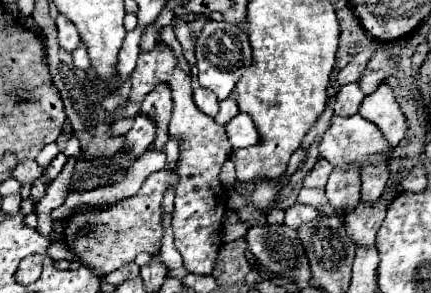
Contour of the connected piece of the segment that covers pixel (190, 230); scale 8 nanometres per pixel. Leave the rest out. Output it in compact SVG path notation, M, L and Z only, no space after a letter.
M155 48L151 52L141 52L137 60L137 68L131 74L131 92L127 96L129 102L143 102L145 96L155 90L157 84L168 84L173 101L171 117L171 136L181 146L179 166L177 166L177 196L175 196L175 214L173 214L173 230L175 230L175 246L183 256L183 264L189 272L209 276L215 270L217 254L221 248L221 228L225 220L227 200L225 188L221 186L219 172L223 162L233 152L225 128L219 126L211 116L203 114L195 102L191 92L191 74L176 67L176 57L169 48Z

